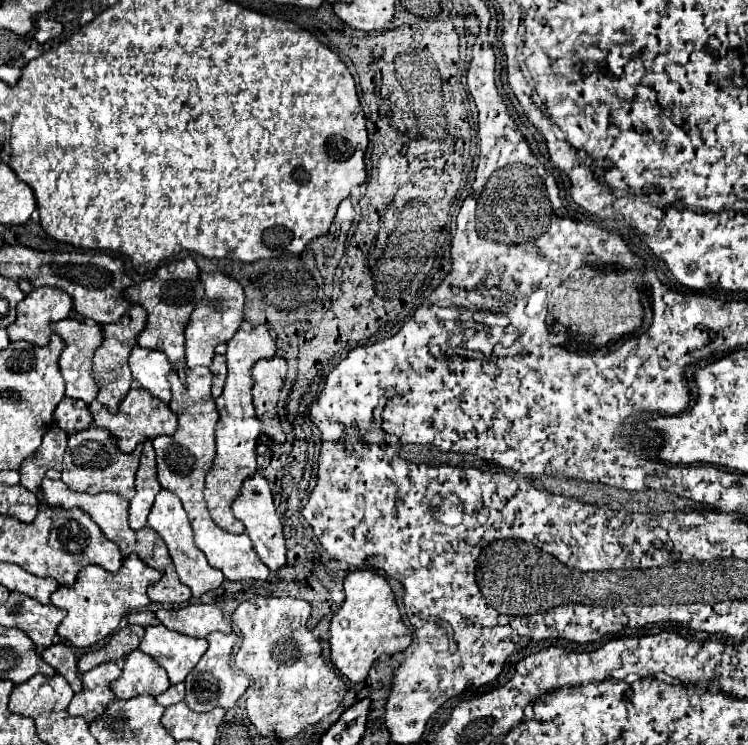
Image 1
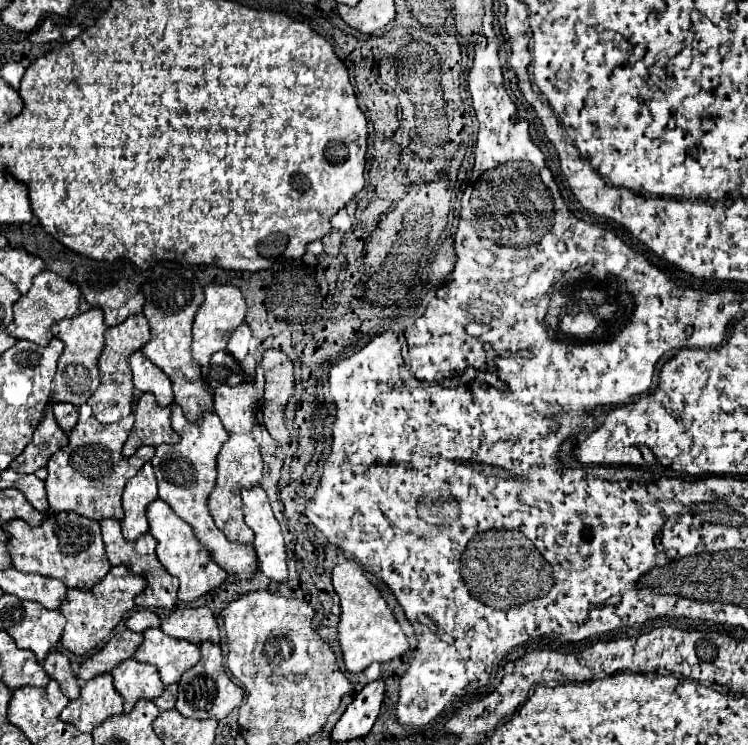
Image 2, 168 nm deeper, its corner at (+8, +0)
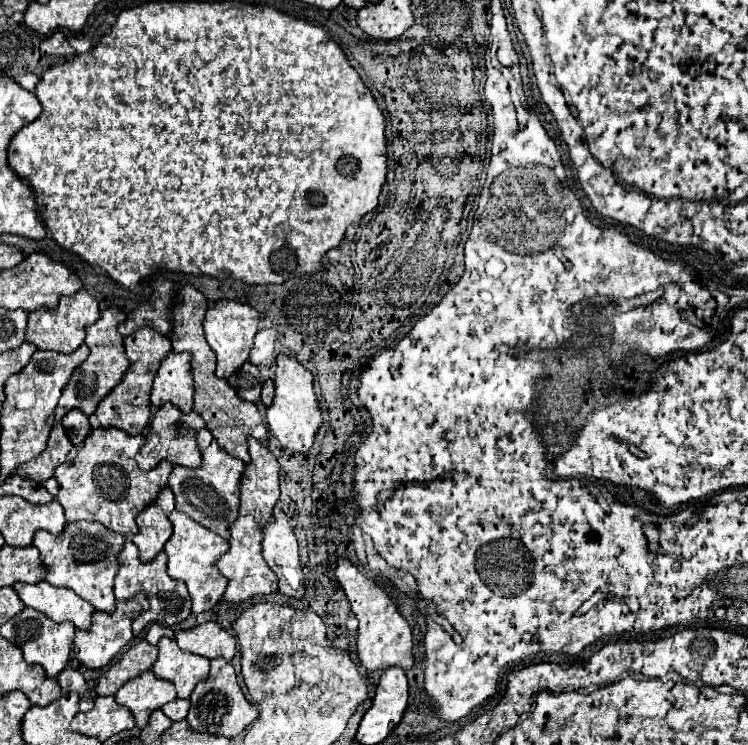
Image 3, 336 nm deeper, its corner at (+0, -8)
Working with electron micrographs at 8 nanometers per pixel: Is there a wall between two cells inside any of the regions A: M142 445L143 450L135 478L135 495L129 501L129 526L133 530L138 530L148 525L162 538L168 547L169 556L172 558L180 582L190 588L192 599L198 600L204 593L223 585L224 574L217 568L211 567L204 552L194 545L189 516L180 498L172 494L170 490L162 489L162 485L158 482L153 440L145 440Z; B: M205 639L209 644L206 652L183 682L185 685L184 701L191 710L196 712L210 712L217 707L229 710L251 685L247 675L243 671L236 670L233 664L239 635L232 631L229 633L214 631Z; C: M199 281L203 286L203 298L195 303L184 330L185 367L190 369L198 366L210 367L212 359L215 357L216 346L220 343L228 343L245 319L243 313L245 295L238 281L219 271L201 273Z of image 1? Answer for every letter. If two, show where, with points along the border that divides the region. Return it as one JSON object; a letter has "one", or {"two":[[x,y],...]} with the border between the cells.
{"A":{"two":[[161,488],[149,509],[146,519],[147,524]]},"B":"one","C":"one"}

